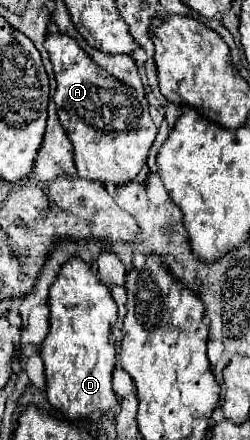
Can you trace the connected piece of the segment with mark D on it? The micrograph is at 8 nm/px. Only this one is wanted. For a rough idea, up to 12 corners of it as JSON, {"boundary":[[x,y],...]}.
{"boundary":[[71,259],[49,289],[39,347],[69,421],[119,405],[117,305]]}

